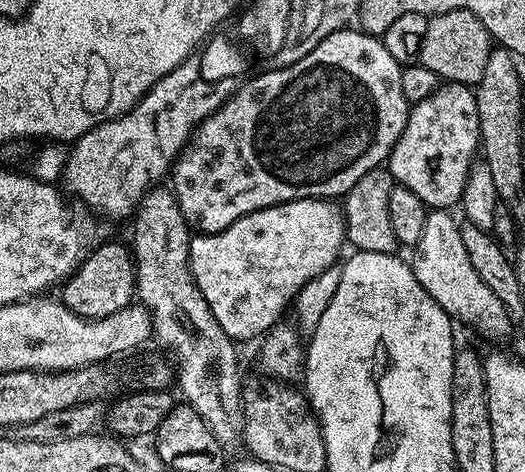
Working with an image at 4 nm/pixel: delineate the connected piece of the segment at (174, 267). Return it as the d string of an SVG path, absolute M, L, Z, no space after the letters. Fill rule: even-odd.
M161 186L149 188L140 204L138 204L136 213L131 220L131 225L133 224L131 251L137 274L135 296L140 303L149 309L153 318L153 336L165 347L170 348L177 358L177 360L175 359L175 376L177 387L179 386L184 395L182 396L184 401L189 403L207 422L217 440L222 445L227 446L236 436L238 439L244 427L244 413L241 402L243 378L239 376L238 345L219 326L219 322L215 322L215 314L211 314L211 310L193 277L193 270L189 265L191 229L183 218L183 210L179 210L177 197L168 187L159 187ZM184 320L193 328L185 328Z

